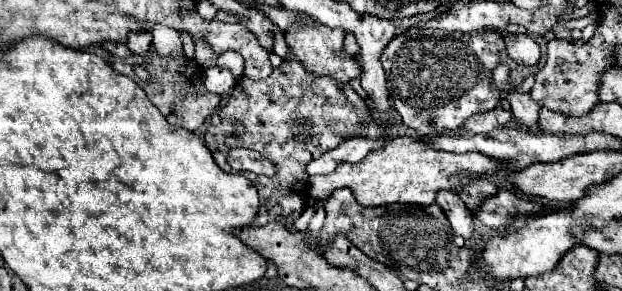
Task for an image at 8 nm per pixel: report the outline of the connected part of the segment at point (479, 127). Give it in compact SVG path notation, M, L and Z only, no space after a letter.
M497 106L495 110L481 112L481 114L475 114L475 116L467 118L467 122L463 122L463 128L471 134L489 134L495 128L507 124L511 118L513 118L513 114L507 108Z

